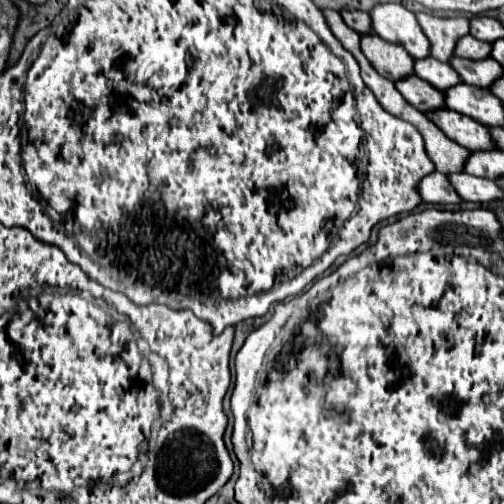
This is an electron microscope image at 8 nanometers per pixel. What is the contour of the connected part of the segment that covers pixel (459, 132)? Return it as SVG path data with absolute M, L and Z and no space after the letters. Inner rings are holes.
M439 109L433 113L427 113L431 121L453 141L467 147L469 151L489 151L495 149L495 141L489 133L489 127L473 121L471 117L465 117L461 113L455 113L451 109Z

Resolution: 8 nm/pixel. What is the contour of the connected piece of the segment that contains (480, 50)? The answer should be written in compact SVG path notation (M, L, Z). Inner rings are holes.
M465 35L465 37L461 37L457 41L455 55L457 57L463 57L463 59L473 59L473 61L487 59L491 55L491 45L475 39L473 35Z

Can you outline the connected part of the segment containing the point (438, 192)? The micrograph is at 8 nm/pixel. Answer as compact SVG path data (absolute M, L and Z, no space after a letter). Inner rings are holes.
M437 171L423 177L423 181L419 183L419 193L425 203L443 203L445 205L445 203L461 203L463 201L459 197L459 193L453 189L449 177L443 173L437 173Z

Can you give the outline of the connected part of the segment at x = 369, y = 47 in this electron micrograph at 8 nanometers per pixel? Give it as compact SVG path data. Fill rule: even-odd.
M361 35L361 51L371 65L393 83L413 75L415 59L395 43L383 41L377 35Z

